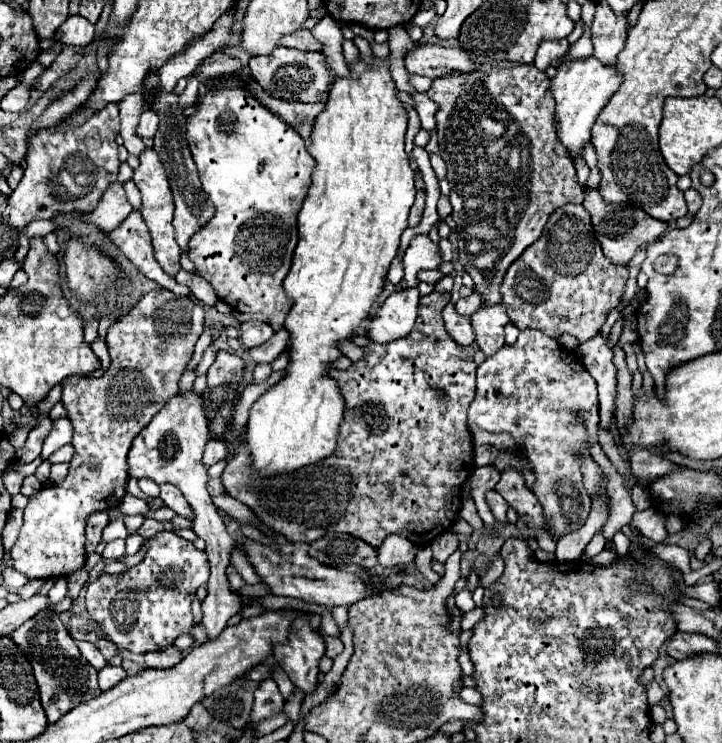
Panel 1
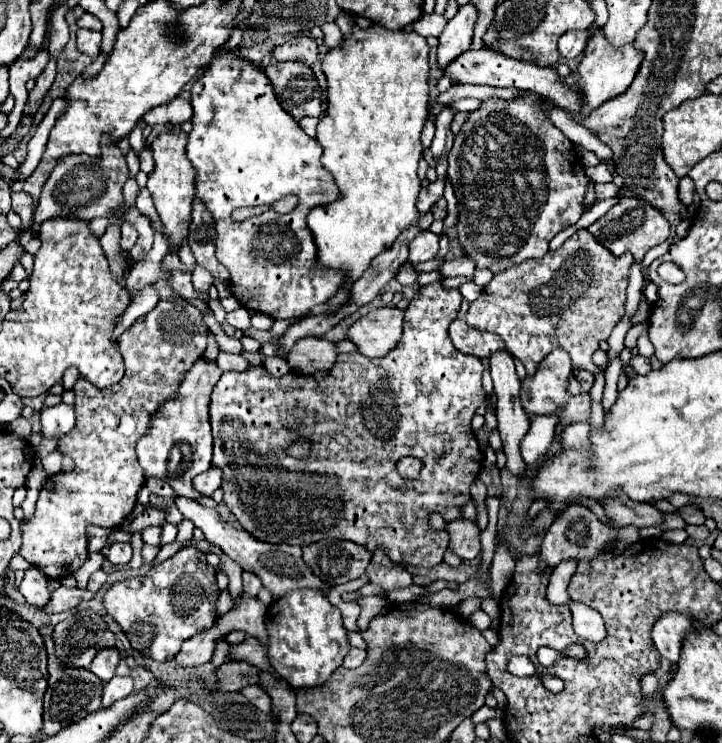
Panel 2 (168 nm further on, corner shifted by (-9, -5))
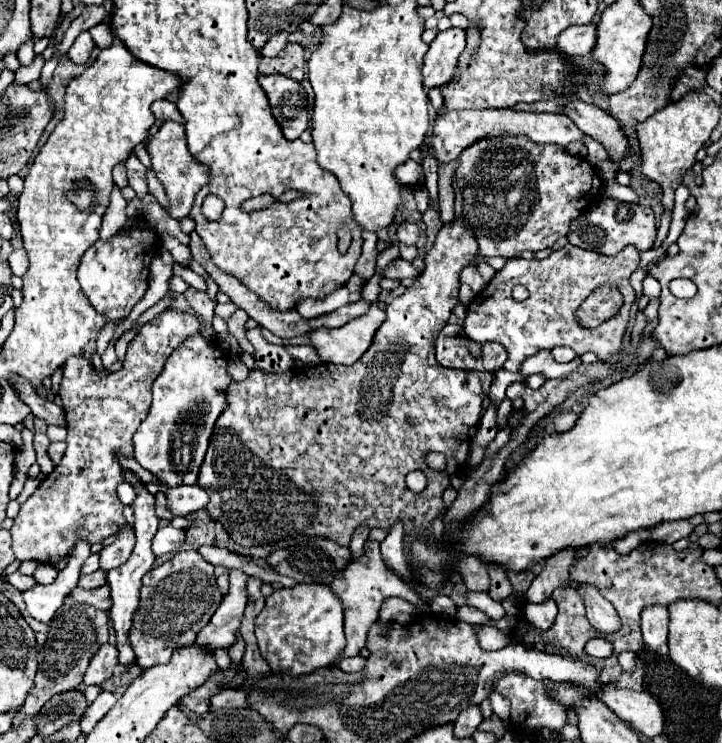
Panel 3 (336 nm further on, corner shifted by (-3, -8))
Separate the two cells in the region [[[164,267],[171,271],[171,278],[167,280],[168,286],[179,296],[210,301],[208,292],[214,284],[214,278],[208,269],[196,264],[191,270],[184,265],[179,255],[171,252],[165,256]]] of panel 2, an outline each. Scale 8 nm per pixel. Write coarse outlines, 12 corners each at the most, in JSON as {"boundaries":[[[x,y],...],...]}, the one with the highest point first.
{"boundaries":[[[169,252],[164,267],[167,284],[179,296],[209,302],[208,292],[195,290],[192,270]],[[196,264],[192,270],[195,290],[209,292],[214,278]]]}

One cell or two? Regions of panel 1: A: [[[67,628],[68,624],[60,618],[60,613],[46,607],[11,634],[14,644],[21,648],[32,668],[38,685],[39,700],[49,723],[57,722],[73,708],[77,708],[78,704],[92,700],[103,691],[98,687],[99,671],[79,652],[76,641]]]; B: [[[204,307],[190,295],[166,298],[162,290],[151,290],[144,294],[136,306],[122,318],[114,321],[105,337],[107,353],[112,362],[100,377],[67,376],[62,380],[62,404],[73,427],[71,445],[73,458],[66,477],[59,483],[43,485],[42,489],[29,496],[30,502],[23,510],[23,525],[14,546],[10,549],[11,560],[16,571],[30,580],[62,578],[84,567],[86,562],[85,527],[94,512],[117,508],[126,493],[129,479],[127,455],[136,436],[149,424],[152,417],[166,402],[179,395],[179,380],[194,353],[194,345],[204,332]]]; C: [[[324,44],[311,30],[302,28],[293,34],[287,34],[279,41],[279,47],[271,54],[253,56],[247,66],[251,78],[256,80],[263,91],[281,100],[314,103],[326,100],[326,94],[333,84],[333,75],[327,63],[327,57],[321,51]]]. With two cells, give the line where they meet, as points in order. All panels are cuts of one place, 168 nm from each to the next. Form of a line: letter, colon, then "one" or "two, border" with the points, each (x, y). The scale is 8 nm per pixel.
A: one
B: one
C: two, border (279, 45), (302, 50), (320, 51)

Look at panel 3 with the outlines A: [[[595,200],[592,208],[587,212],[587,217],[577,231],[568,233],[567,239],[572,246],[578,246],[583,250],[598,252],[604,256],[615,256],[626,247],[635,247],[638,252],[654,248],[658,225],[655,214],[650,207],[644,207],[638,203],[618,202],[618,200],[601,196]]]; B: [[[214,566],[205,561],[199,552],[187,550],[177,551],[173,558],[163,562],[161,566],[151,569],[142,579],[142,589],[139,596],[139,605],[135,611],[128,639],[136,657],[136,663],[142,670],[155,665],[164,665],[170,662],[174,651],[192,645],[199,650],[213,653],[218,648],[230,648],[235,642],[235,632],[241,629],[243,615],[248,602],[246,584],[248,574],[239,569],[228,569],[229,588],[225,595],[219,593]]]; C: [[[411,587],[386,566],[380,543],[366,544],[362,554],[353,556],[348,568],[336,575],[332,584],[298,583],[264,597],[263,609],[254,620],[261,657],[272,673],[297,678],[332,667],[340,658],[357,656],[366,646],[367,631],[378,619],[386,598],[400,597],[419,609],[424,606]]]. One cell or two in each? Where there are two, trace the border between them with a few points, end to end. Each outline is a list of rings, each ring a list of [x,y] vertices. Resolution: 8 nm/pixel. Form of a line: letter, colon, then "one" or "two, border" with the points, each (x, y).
A: one
B: two, border (222, 595), (216, 610), (209, 621), (196, 634), (192, 644)
C: two, border (330, 585), (330, 589), (340, 601), (342, 607), (345, 645), (340, 653), (340, 657)

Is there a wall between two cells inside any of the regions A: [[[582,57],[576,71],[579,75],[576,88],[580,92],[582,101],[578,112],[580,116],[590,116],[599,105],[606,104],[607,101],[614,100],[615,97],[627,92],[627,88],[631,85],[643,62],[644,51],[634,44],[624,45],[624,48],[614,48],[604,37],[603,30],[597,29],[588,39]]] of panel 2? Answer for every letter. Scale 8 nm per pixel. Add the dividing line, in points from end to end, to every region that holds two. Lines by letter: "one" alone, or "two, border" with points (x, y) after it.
A: one

